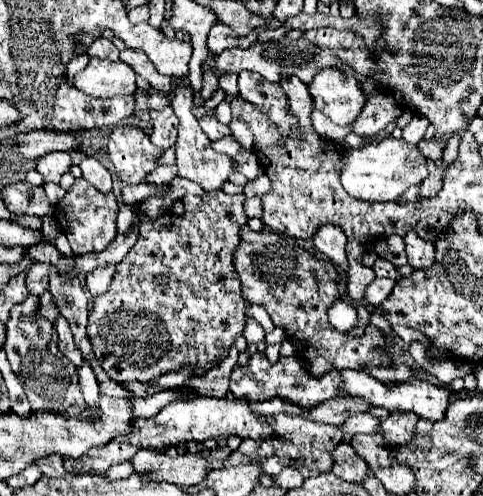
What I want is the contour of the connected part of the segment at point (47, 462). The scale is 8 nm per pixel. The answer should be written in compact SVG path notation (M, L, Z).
M57 453L39 459L37 465L41 465L41 471L43 471L43 475L47 475L47 477L65 477L65 475L67 475L67 471L65 471L65 467L63 467L63 459L61 459L61 455L57 455Z

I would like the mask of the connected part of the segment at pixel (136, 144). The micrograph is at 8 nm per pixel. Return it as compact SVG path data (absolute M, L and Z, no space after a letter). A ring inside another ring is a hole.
M125 125L111 131L107 155L121 183L137 185L159 165L157 161L163 155L163 149L149 141L145 129Z

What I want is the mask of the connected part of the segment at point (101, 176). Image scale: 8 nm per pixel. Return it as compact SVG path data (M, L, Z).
M83 157L81 161L81 171L83 177L101 193L109 193L111 191L111 173L95 159L95 157Z

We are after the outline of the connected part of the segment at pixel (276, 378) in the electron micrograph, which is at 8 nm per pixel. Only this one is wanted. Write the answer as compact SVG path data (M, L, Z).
M259 351L249 357L245 367L233 369L231 391L235 397L245 397L245 399L253 397L253 401L267 401L274 397L283 397L301 407L315 407L325 399L331 399L337 395L351 395L351 397L363 397L371 405L385 407L389 411L413 411L421 419L427 419L433 423L441 421L445 417L445 407L449 405L449 395L451 395L445 387L437 387L437 385L431 385L421 379L411 379L405 383L397 383L395 387L385 387L381 381L377 381L375 377L371 377L365 371L345 371L345 375L327 373L327 375L323 375L323 379L315 379L315 377L307 375L307 371L303 369L303 365L297 357L281 357L275 365L271 365L267 361L267 357Z

